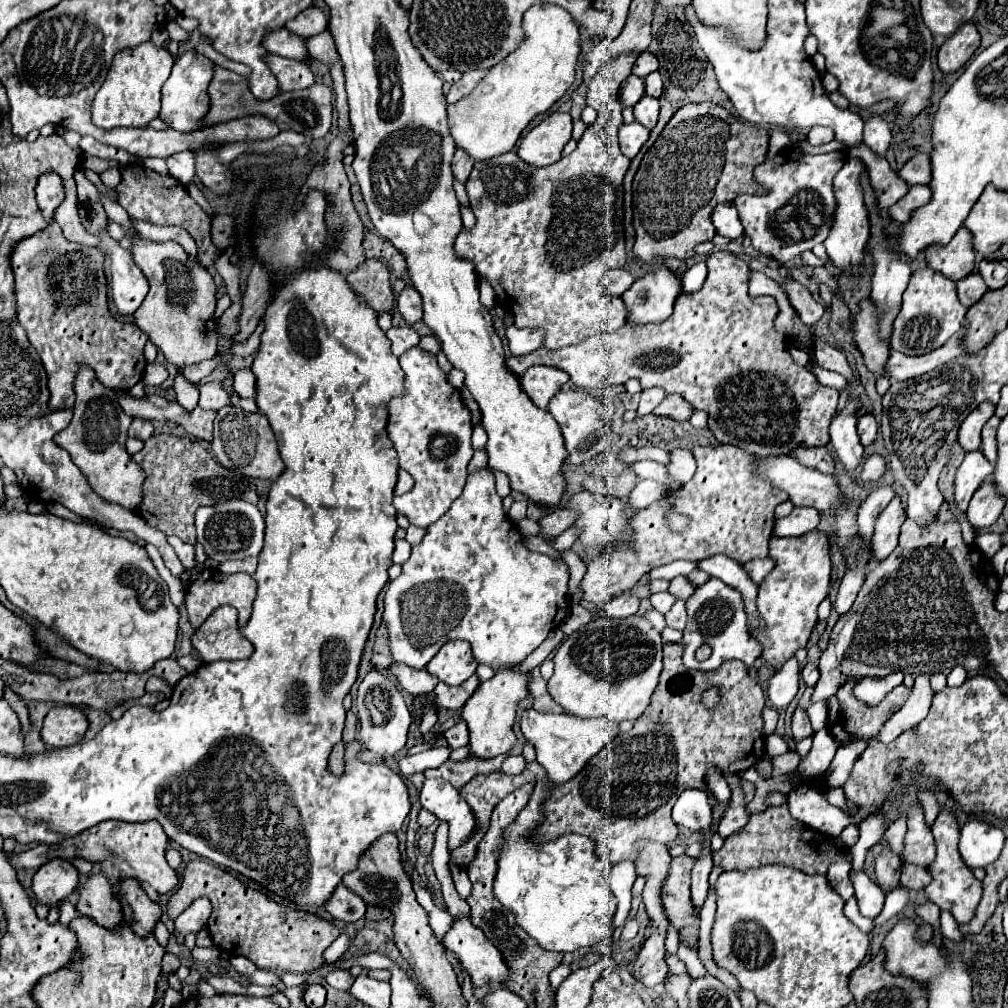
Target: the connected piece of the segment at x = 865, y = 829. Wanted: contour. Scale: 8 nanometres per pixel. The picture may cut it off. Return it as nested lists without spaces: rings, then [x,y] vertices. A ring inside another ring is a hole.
[[[879,811],[879,813],[870,815],[870,818],[866,818],[858,828],[860,828],[860,840],[856,842],[856,846],[852,846],[852,856],[854,856],[852,868],[854,870],[862,868],[866,852],[872,848],[872,844],[876,844],[882,838],[882,834],[888,828],[888,822],[884,813]]]

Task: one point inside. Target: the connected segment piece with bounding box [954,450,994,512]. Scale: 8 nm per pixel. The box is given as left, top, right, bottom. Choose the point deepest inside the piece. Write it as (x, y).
(974, 471)

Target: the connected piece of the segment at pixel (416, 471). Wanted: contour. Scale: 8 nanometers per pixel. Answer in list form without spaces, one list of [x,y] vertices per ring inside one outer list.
[[[412,346],[400,356],[400,366],[406,374],[404,394],[392,398],[390,404],[388,404],[386,432],[388,432],[388,438],[392,440],[392,444],[398,452],[400,468],[404,468],[414,478],[414,488],[408,494],[394,496],[394,508],[400,514],[404,514],[410,520],[410,524],[426,528],[432,522],[436,522],[440,516],[444,516],[448,512],[448,508],[452,506],[452,502],[464,490],[464,484],[466,484],[466,478],[468,478],[466,466],[468,466],[468,462],[474,454],[472,446],[470,446],[472,422],[470,422],[470,410],[462,402],[460,392],[448,382],[446,372],[440,370],[440,366],[436,362],[436,354],[426,352],[420,346]]]

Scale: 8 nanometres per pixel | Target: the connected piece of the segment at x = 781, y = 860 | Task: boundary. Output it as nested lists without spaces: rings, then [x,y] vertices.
[[[786,804],[778,808],[768,808],[762,814],[750,816],[742,832],[726,838],[722,850],[714,852],[714,864],[722,866],[724,870],[748,870],[768,864],[784,864],[802,870],[806,874],[826,874],[834,856],[830,852],[820,856],[820,852],[814,850],[814,846],[804,842],[802,838],[804,834],[806,834],[806,826],[802,826],[798,820],[790,816]]]

